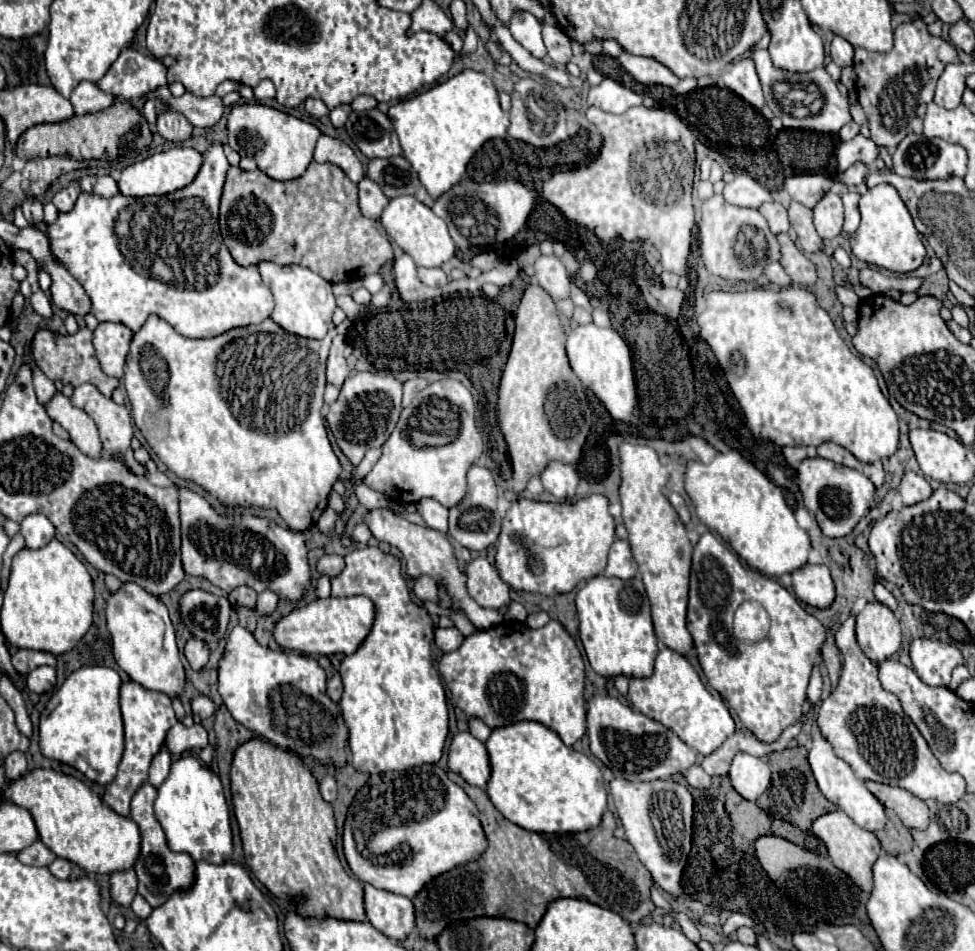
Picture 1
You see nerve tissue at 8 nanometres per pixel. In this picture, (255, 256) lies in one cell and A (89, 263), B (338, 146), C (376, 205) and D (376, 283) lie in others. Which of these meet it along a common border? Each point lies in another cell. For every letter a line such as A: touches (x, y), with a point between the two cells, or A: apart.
A: touches (220, 230)
B: touches (339, 168)
C: touches (359, 206)
D: touches (369, 273)

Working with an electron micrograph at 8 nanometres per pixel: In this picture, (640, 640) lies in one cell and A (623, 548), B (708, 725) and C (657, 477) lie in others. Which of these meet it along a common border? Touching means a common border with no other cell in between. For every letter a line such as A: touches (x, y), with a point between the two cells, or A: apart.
A: touches (619, 578)
B: touches (653, 667)
C: touches (650, 608)

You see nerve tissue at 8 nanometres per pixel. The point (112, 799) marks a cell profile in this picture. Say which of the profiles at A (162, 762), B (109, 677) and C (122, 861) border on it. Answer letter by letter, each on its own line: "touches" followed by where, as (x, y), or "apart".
A: touches (151, 762)
B: touches (123, 734)
C: touches (113, 809)

